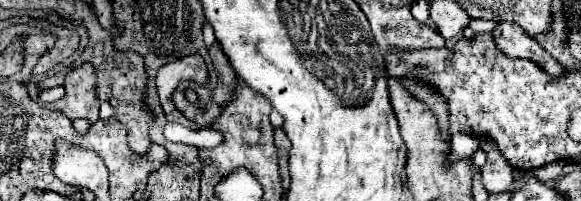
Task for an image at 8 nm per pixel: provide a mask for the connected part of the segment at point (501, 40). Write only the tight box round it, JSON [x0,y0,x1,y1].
[492,21,564,77]

